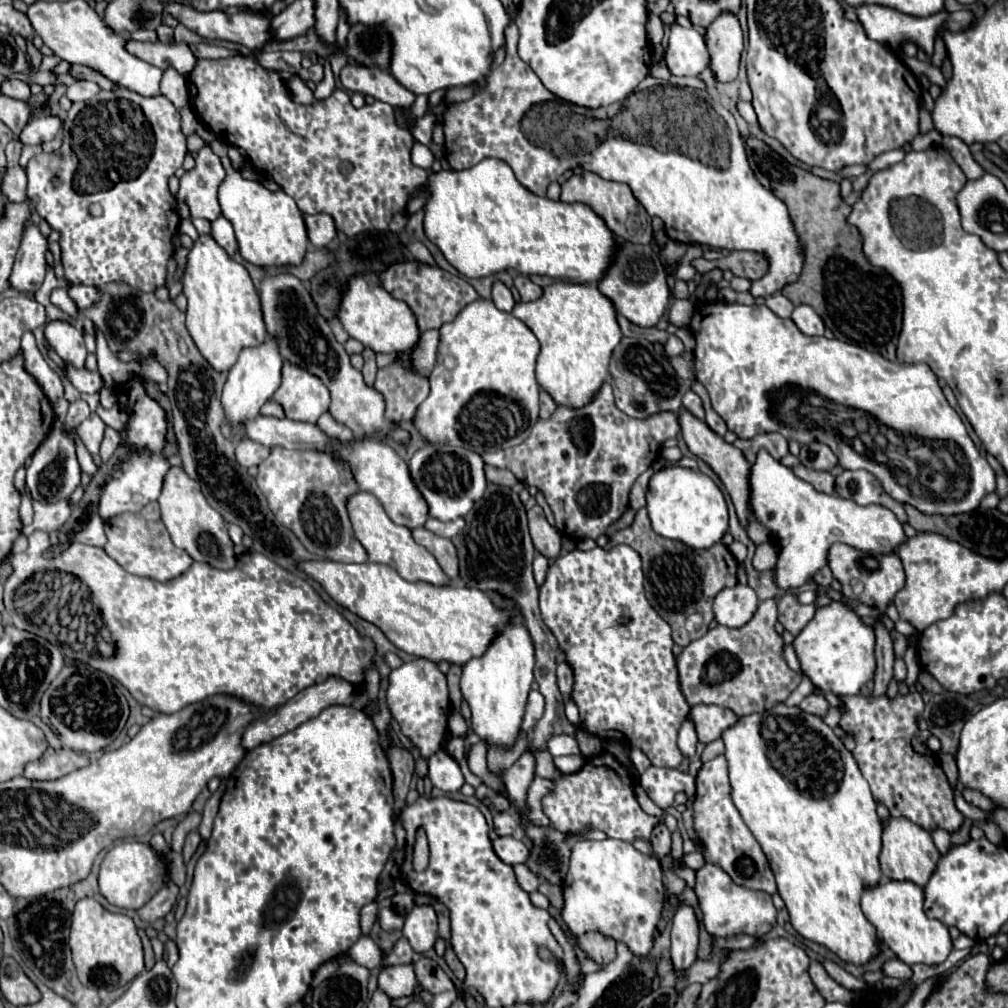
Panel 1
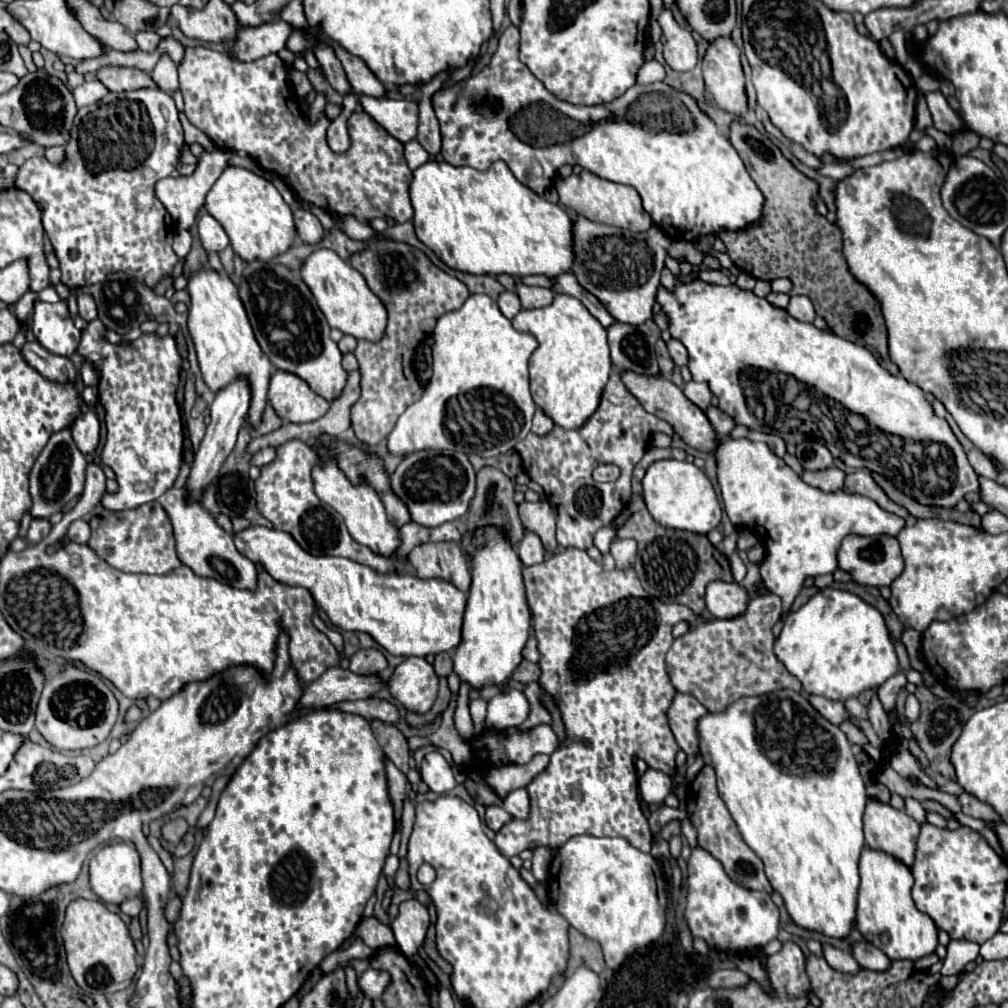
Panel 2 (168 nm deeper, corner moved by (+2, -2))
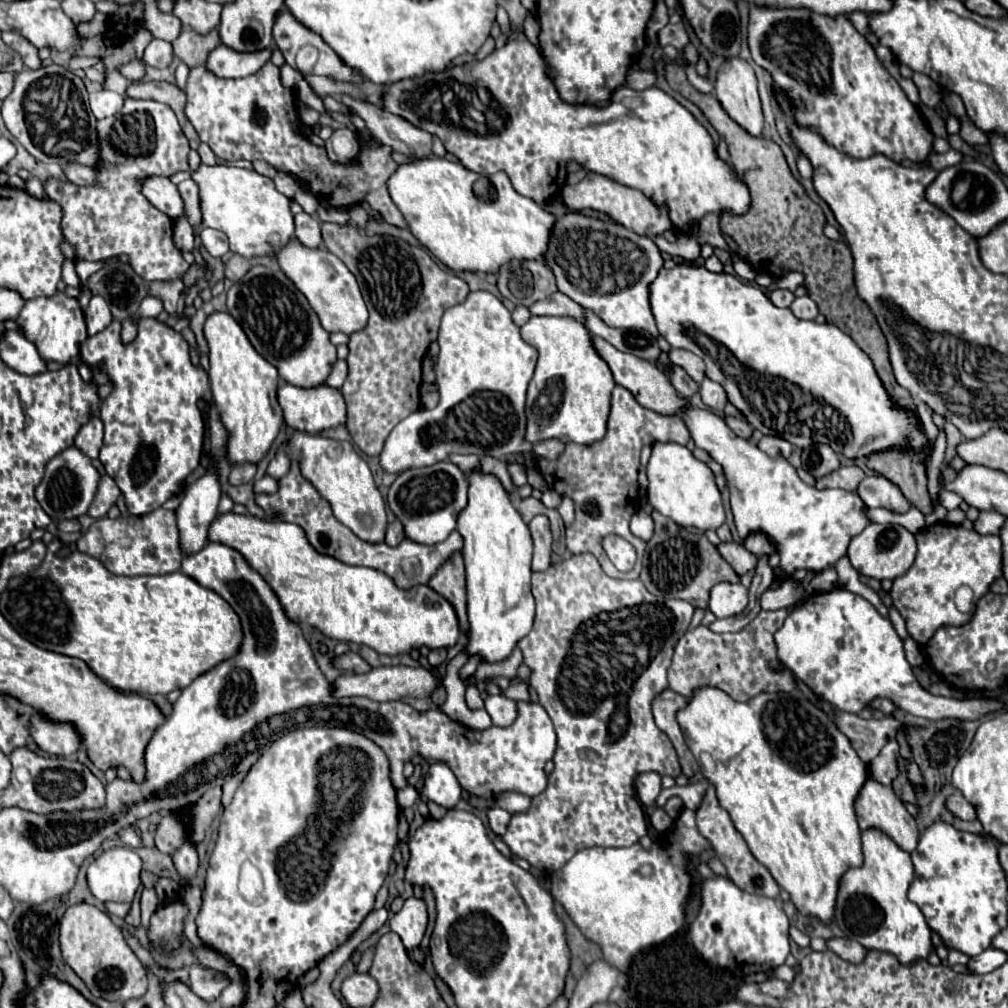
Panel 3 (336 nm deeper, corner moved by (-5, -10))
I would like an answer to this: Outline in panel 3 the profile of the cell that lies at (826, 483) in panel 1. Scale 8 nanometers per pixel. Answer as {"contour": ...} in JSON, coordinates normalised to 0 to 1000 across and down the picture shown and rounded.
{"contour":[[[832,463],[830,467],[811,475],[811,485],[822,485],[822,483],[832,483],[838,487],[848,487],[852,479],[858,475],[858,469],[852,463]]]}

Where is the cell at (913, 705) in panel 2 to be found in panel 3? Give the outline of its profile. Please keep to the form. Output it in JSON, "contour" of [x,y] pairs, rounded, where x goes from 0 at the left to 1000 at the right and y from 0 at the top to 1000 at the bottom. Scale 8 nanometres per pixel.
{"contour":[[[826,584],[801,592],[795,602],[785,604],[777,622],[769,630],[773,656],[797,676],[813,695],[826,699],[832,705],[852,707],[868,691],[884,693],[892,703],[930,713],[971,713],[979,707],[993,705],[995,697],[989,693],[941,693],[928,691],[914,684],[904,660],[896,648],[896,636],[860,594],[840,584]]]}

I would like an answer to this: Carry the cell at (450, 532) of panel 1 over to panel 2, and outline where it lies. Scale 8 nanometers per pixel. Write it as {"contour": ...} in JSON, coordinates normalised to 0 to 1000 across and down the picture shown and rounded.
{"contour":[[[282,439],[274,445],[274,455],[260,463],[258,473],[252,479],[252,487],[254,487],[254,499],[256,499],[256,507],[278,527],[288,529],[300,545],[304,545],[310,551],[335,551],[335,553],[343,553],[349,557],[355,557],[359,561],[365,561],[369,564],[375,564],[375,568],[395,568],[401,564],[405,549],[419,541],[419,539],[433,539],[433,537],[456,537],[456,527],[450,519],[440,519],[437,523],[425,525],[419,523],[415,519],[403,519],[397,527],[397,543],[391,551],[381,553],[371,549],[369,545],[353,539],[343,521],[341,515],[323,499],[319,499],[313,489],[312,489],[312,479],[308,473],[308,465],[310,461],[315,457],[315,451],[310,447],[310,443],[306,439]]]}

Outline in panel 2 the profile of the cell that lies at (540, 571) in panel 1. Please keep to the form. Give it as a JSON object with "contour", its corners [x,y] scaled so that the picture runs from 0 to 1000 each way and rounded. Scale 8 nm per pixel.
{"contour":[[[520,527],[520,533],[514,539],[514,551],[522,563],[538,559],[540,557],[540,543],[538,543],[534,531],[530,531],[528,527]]]}

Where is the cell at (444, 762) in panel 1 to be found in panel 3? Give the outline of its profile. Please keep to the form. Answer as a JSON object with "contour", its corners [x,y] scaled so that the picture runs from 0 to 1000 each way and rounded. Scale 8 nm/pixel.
{"contour":[[[430,757],[422,769],[420,785],[426,791],[426,795],[432,795],[434,799],[447,803],[457,793],[459,783],[441,757]]]}

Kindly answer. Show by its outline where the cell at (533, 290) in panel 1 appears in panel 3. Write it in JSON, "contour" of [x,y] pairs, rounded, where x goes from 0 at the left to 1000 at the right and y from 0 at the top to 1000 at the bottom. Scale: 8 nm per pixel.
{"contour":[[[553,291],[553,293],[547,293],[539,299],[529,301],[525,309],[527,309],[527,313],[564,313],[564,314],[570,314],[574,318],[580,318],[578,305],[559,291]]]}

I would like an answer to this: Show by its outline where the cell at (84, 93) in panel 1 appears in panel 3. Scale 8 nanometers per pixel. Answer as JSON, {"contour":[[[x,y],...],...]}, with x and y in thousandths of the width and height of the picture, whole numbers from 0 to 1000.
{"contour":[[[100,88],[100,90],[88,94],[88,102],[90,102],[92,114],[96,118],[104,118],[108,114],[114,114],[122,106],[122,96],[118,92]]]}

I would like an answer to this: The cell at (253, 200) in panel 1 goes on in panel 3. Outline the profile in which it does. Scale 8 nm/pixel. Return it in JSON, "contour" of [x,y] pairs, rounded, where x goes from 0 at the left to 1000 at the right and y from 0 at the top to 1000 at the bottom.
{"contour":[[[199,164],[189,176],[197,184],[201,211],[199,225],[221,229],[227,235],[231,251],[241,255],[271,255],[291,237],[293,223],[287,209],[287,197],[273,188],[271,178],[261,176],[255,170],[223,164]]]}

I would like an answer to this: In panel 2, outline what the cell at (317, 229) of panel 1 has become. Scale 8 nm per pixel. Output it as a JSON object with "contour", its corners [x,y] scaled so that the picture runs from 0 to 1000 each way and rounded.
{"contour":[[[298,205],[292,207],[292,223],[294,223],[296,235],[300,239],[308,241],[308,243],[315,241],[319,237],[319,233],[321,233],[321,225],[317,223],[317,219],[310,211],[306,211],[306,209],[298,207]]]}

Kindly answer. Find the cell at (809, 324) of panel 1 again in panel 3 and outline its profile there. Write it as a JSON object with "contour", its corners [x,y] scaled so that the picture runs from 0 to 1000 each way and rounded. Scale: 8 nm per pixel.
{"contour":[[[791,295],[783,307],[791,316],[809,316],[813,313],[813,307],[805,295]]]}

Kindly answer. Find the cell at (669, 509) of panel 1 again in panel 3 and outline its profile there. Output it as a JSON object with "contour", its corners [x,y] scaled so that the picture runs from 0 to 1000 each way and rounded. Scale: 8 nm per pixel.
{"contour":[[[650,439],[642,461],[642,493],[648,505],[668,515],[674,523],[689,523],[693,527],[711,527],[719,519],[715,489],[709,481],[705,465],[688,453],[688,449],[672,439]]]}

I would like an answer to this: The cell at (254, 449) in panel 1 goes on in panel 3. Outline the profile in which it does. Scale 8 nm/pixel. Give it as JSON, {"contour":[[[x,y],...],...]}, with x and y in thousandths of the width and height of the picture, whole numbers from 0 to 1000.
{"contour":[[[277,445],[277,447],[273,449],[273,453],[267,457],[265,471],[269,471],[271,475],[279,475],[281,471],[285,471],[287,463],[289,463],[289,455],[287,455],[287,451],[285,451],[281,445]]]}

